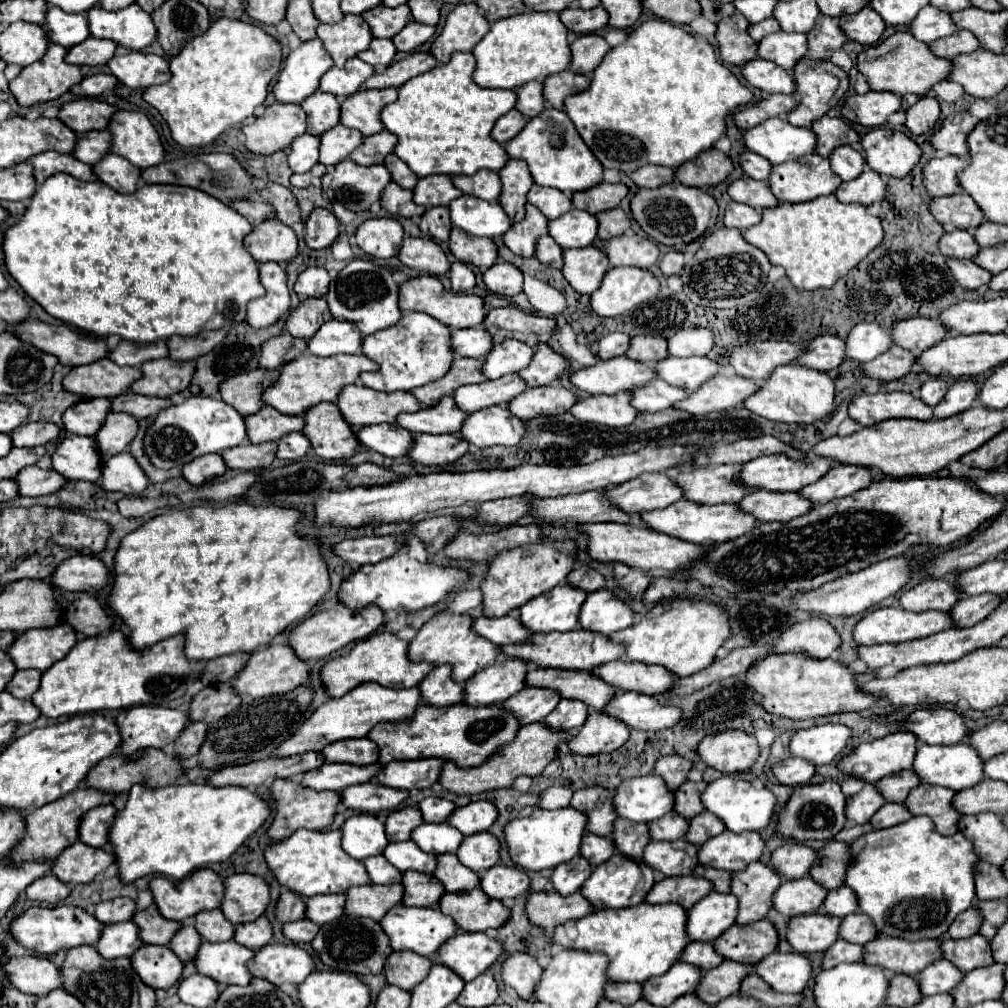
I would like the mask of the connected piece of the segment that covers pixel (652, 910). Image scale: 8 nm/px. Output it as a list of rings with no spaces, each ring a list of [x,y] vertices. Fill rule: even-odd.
[[[648,904],[622,908],[622,910],[598,910],[580,920],[566,922],[554,928],[552,940],[564,948],[604,952],[610,958],[608,978],[612,982],[646,982],[652,976],[664,974],[674,962],[680,960],[690,938],[686,934],[686,908],[678,904]]]

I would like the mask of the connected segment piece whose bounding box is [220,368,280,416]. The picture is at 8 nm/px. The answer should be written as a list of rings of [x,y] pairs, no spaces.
[[[252,370],[246,374],[238,374],[234,378],[228,378],[220,386],[220,394],[224,402],[230,402],[230,406],[236,406],[236,410],[244,416],[254,414],[260,410],[262,392],[272,386],[272,382],[278,380],[278,370]]]

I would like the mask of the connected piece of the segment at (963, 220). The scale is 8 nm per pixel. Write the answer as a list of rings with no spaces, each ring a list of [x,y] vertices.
[[[958,192],[954,196],[942,196],[934,198],[930,206],[934,218],[938,218],[940,224],[952,224],[952,226],[980,226],[986,218],[982,210],[976,206],[976,202],[964,194]]]

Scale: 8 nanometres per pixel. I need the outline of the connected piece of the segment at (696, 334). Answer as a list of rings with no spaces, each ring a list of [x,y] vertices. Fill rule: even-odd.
[[[682,328],[668,340],[670,356],[706,356],[714,348],[710,328]]]

